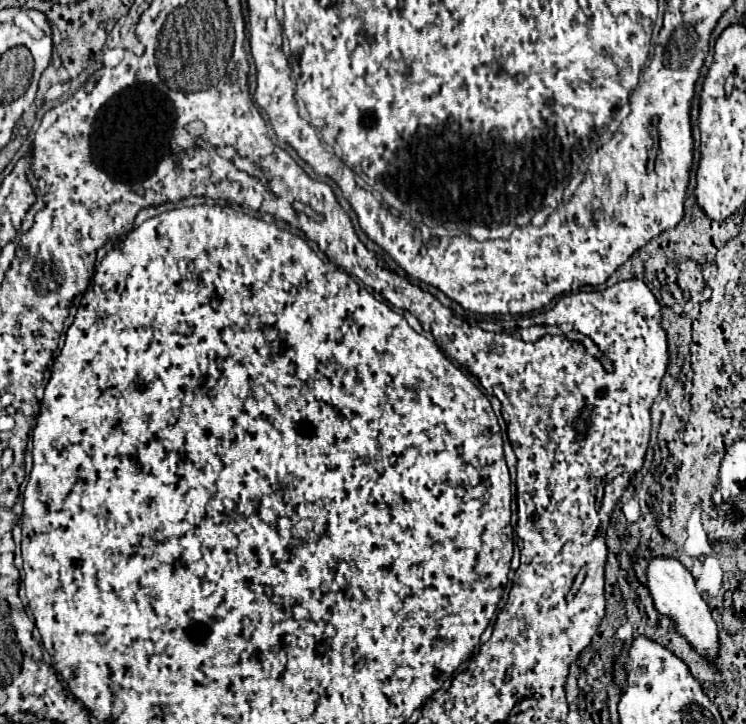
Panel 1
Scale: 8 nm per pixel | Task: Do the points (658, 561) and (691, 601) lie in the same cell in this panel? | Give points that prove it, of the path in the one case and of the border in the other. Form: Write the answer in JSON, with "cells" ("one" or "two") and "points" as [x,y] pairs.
{"cells":"one","points":[[673,587]]}

